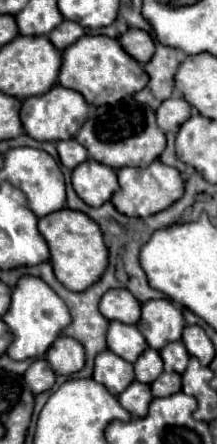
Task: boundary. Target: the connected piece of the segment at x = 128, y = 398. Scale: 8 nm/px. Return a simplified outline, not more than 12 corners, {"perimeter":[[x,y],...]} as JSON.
{"perimeter":[[140,381],[118,395],[120,405],[146,417],[152,401],[150,385]]}

